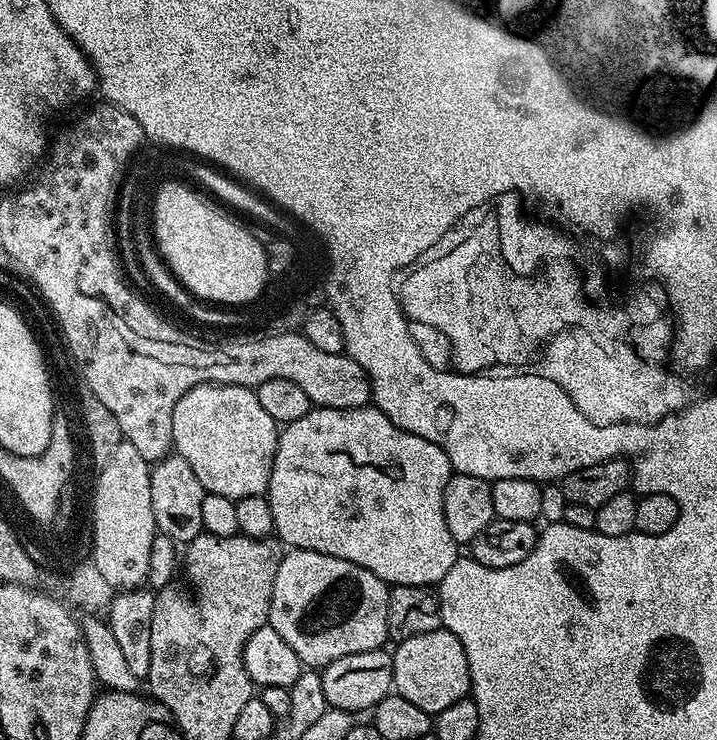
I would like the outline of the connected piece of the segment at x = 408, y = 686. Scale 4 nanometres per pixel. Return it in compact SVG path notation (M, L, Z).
M440 627L430 630L430 634L414 634L414 638L406 638L395 645L392 652L392 687L395 695L406 698L406 702L414 702L421 710L435 714L446 710L446 706L454 706L454 702L465 699L471 693L470 666L466 662L466 650L454 634Z

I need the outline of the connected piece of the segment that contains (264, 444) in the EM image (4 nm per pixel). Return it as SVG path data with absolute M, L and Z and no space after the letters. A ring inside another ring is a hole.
M199 384L182 394L178 406L174 406L175 455L190 462L190 470L194 470L205 492L222 494L231 500L267 493L277 435L278 426L262 410L255 391L237 384Z

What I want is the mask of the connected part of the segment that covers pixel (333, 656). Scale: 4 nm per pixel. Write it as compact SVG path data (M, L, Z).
M293 548L285 551L278 574L274 574L274 594L270 598L268 624L283 638L286 646L298 654L301 665L312 670L323 670L330 662L346 658L346 654L385 647L384 640L389 639L386 626L388 590L389 585L354 562L318 554L314 550Z

